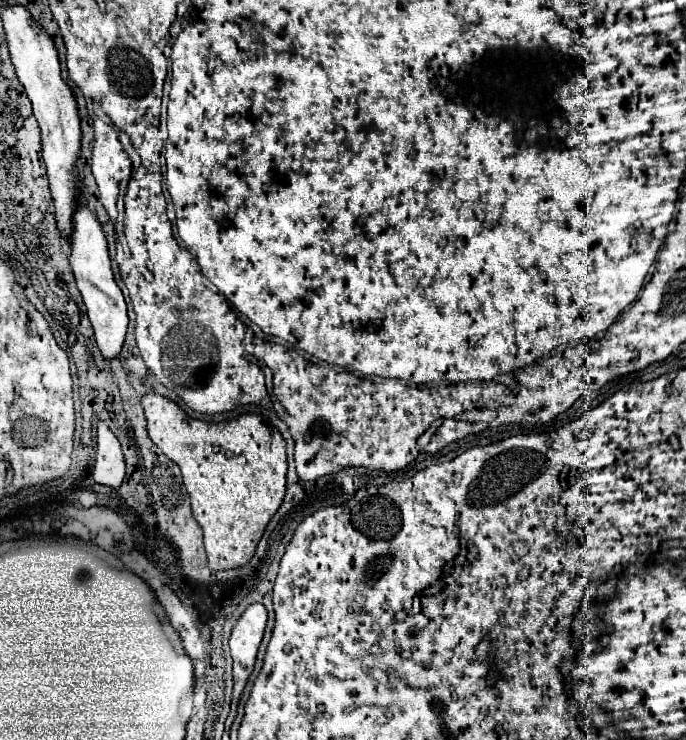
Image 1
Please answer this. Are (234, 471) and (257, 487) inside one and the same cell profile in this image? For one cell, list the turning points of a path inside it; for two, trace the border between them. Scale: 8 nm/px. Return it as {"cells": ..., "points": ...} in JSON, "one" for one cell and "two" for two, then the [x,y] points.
{"cells":"one","points":[[245,478]]}

